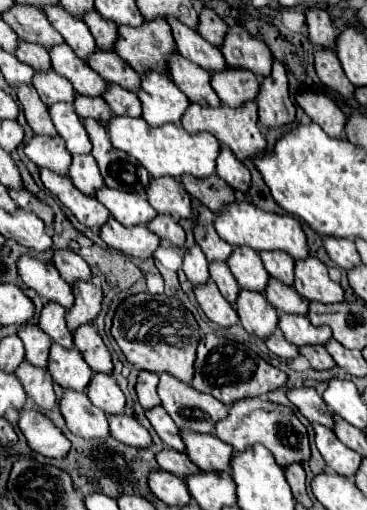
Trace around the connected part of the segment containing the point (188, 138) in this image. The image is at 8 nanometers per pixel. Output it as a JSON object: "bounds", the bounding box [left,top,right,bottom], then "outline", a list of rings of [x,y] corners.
{"bounds":[108,116,220,178],"outline":[[[112,116],[108,122],[108,134],[114,148],[128,152],[148,170],[150,176],[172,176],[180,178],[182,174],[192,174],[196,178],[212,176],[216,172],[216,158],[220,154],[218,140],[208,132],[188,134],[178,124],[164,126],[148,126],[144,118],[130,116]]]}

